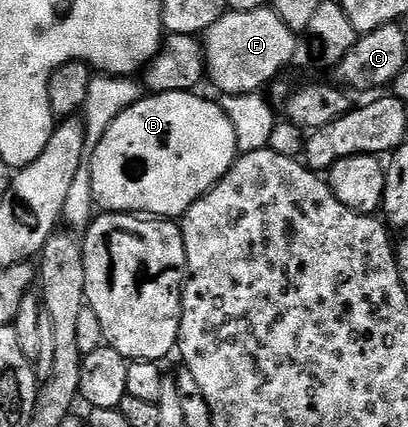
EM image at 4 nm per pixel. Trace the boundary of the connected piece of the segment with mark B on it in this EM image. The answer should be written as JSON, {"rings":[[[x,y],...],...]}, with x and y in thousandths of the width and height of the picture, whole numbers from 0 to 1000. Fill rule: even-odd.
{"rings":[[[360,220],[267,295],[218,377],[228,454],[245,489],[439,511],[564,398],[586,356],[574,290],[539,241],[478,222],[488,220]]]}

